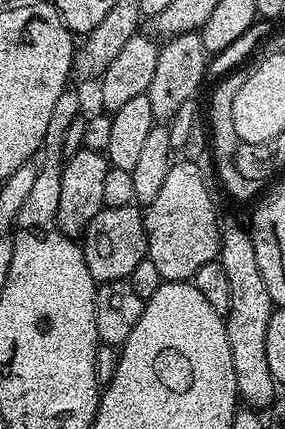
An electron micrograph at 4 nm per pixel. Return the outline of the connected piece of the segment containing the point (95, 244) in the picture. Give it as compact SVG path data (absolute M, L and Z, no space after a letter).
M134 204L100 209L83 232L81 248L85 255L85 267L89 267L89 275L93 275L95 282L128 280L133 267L137 267L137 263L144 261L147 256L143 213Z

